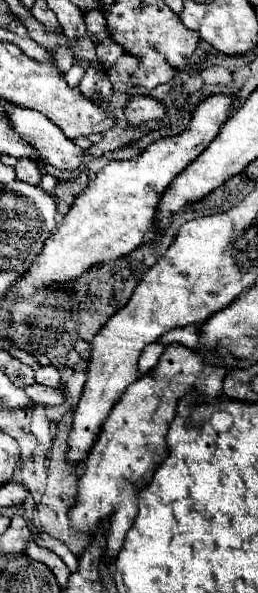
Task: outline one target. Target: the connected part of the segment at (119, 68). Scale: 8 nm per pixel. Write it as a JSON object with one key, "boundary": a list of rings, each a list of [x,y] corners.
{"boundary":[[[124,53],[112,67],[108,67],[108,79],[114,87],[114,91],[120,91],[120,93],[130,93],[132,91],[132,75],[138,67],[138,57],[136,55],[128,55]]]}

